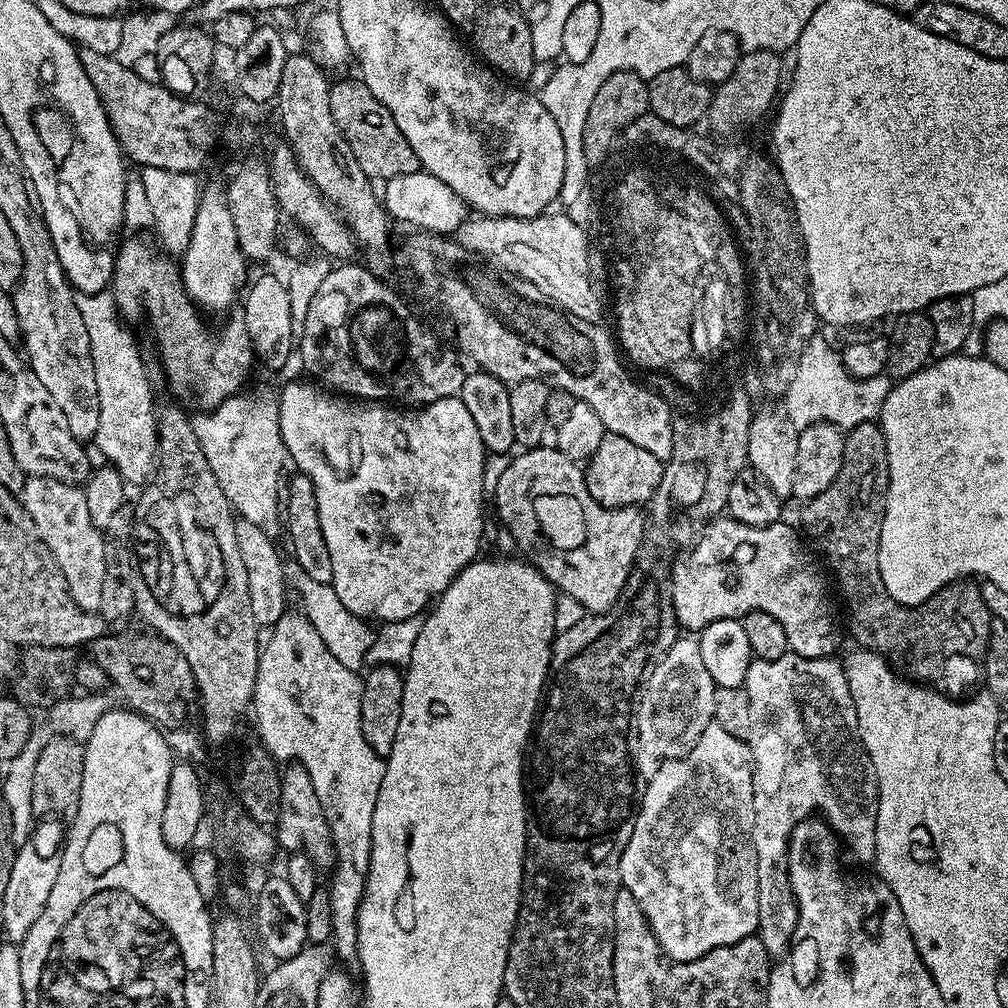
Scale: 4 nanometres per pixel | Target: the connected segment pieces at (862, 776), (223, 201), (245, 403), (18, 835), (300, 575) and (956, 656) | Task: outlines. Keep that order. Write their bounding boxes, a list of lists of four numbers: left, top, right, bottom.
[[742,654,880,958],[182,184,246,309],[192,382,288,537],[2,693,110,846],[284,560,377,671],[800,422,992,697]]

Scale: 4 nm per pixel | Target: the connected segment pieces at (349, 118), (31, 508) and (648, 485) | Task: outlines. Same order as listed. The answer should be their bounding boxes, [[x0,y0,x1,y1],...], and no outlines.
[[330,79,421,182],[22,476,106,613],[586,432,665,508]]

